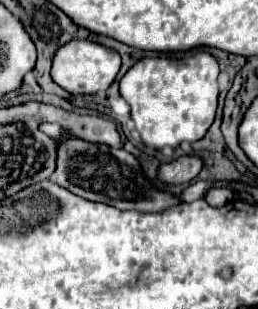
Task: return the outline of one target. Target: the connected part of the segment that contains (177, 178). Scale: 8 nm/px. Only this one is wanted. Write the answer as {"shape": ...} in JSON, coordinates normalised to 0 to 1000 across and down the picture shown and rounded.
{"shape":[[[698,505],[690,518],[620,537],[612,570],[643,595],[729,595],[767,570],[783,537],[791,524],[767,505]]]}

